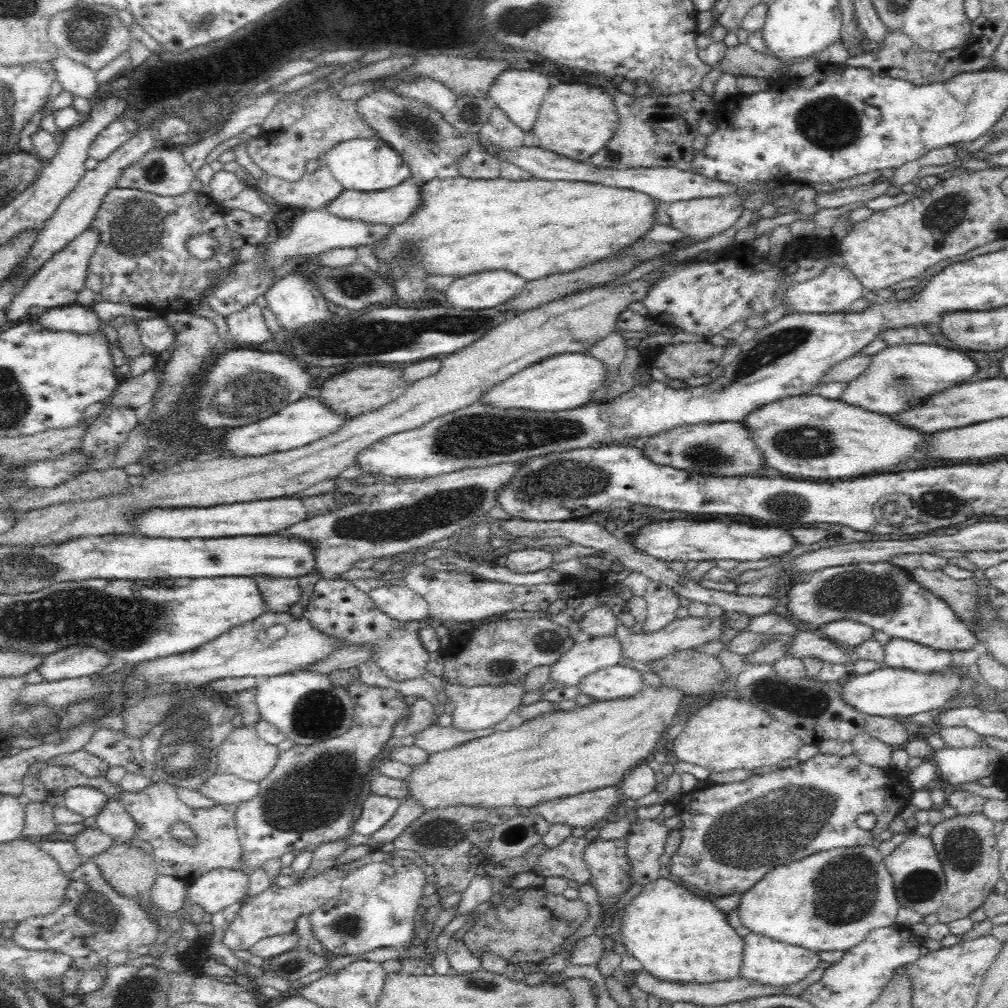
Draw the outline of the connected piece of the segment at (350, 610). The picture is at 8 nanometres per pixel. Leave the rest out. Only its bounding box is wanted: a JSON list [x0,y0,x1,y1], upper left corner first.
[304,576,428,682]

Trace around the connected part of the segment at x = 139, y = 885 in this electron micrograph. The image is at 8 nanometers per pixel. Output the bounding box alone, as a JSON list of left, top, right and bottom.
[90,843,171,933]

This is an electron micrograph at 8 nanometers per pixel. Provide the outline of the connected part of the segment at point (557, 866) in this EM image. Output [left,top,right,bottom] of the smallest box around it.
[533,838,591,884]

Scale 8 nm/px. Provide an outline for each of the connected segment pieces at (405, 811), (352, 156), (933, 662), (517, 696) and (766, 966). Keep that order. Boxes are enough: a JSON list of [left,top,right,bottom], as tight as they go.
[[370,799,424,846],[325,138,410,192],[884,636,952,672],[444,683,525,732],[740,933,820,987]]

